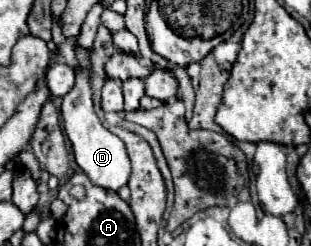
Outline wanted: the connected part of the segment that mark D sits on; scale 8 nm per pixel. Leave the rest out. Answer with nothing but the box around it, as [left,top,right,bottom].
[60,42,130,190]

